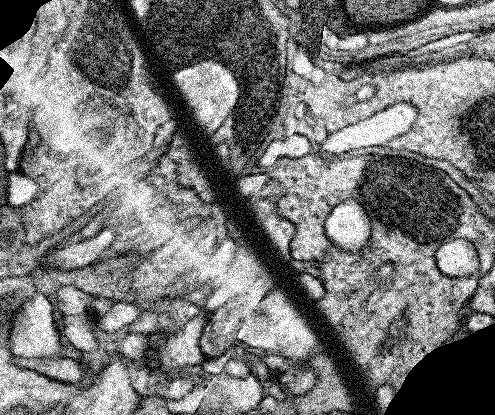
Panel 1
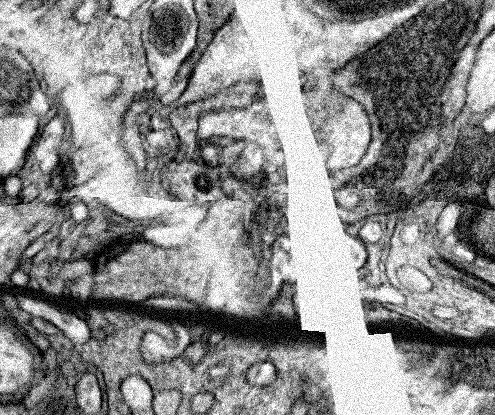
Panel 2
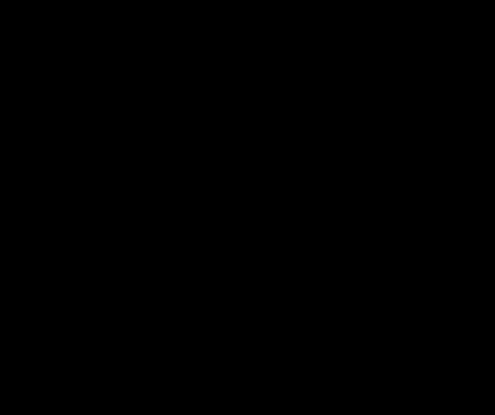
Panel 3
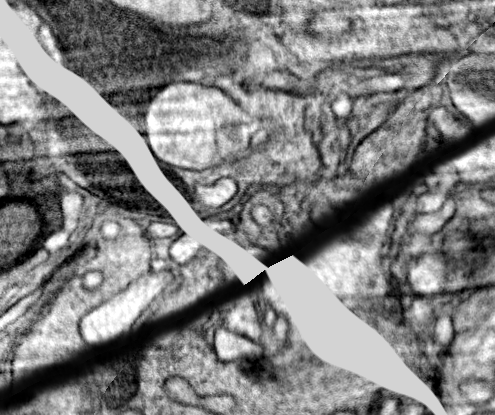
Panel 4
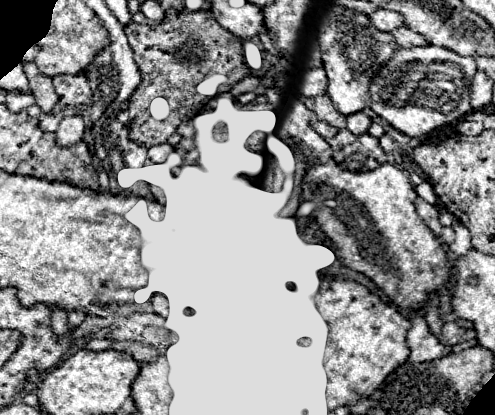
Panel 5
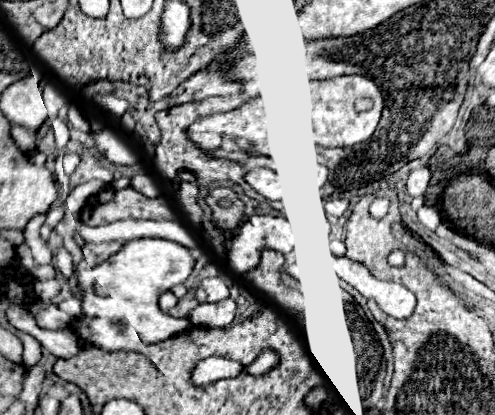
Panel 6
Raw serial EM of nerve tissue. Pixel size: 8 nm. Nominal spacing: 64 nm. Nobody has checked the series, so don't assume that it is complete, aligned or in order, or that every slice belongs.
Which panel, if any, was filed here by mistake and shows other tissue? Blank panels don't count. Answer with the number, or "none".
5

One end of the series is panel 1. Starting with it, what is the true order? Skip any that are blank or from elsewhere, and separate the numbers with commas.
1, 4, 6, 2

